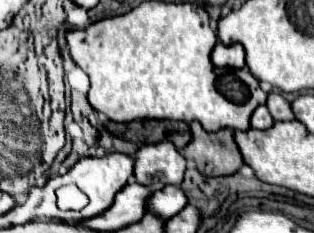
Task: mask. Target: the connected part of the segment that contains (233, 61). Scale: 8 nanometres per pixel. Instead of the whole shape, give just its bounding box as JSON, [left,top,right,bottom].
[212,42,244,68]

